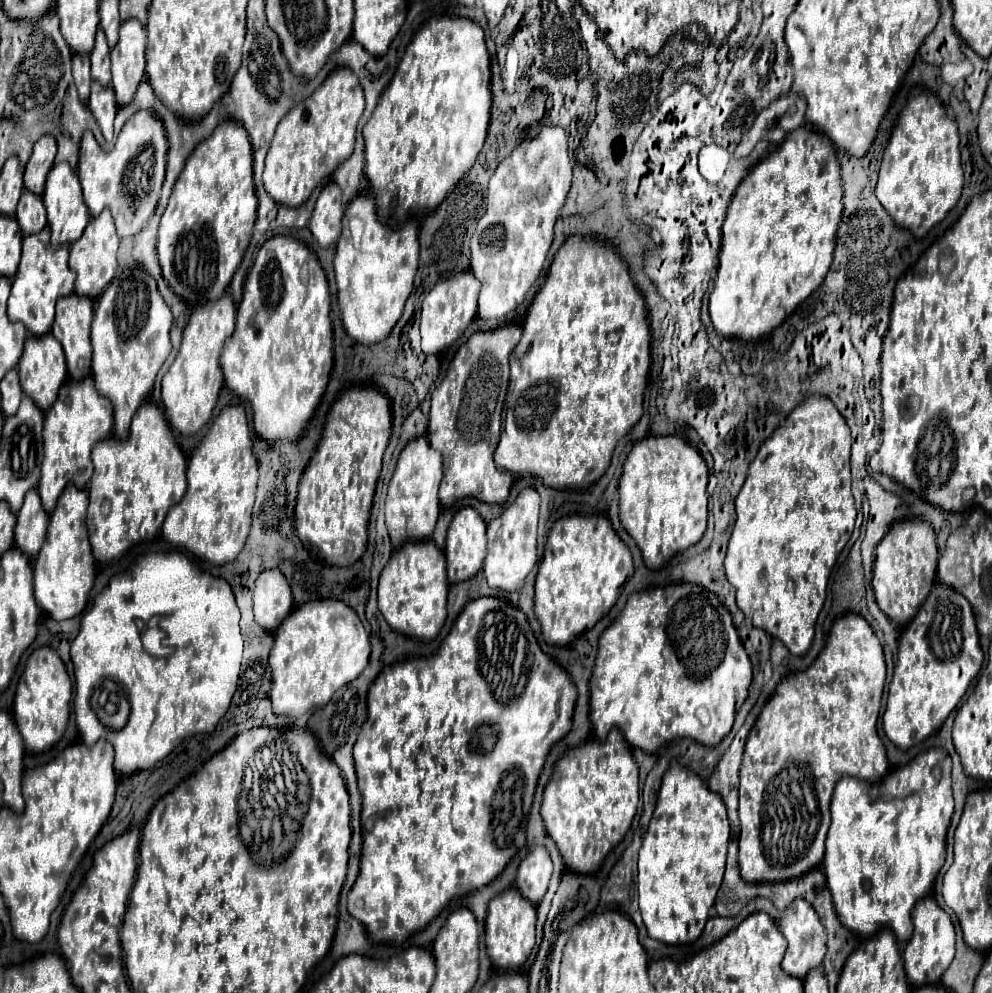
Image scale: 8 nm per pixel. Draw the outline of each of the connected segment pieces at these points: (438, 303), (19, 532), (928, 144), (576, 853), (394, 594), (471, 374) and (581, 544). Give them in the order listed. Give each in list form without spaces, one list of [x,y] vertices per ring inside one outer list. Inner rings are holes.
[[[471,272],[455,274],[453,278],[437,282],[437,286],[425,296],[421,310],[421,346],[425,354],[437,354],[449,348],[471,324],[477,314],[477,298],[479,298],[479,282]]]
[[[31,490],[25,496],[23,508],[17,514],[17,526],[15,526],[15,546],[29,558],[35,558],[45,542],[45,530],[47,530],[49,514],[45,514],[41,506],[41,498],[37,490]]]
[[[915,90],[883,152],[875,196],[893,218],[895,226],[909,230],[921,240],[957,204],[961,188],[963,168],[957,122],[933,94]]]
[[[611,730],[605,742],[597,742],[597,740],[585,742],[565,752],[559,758],[545,786],[541,816],[545,822],[547,834],[557,844],[565,866],[579,874],[591,874],[603,866],[605,856],[623,840],[637,812],[637,804],[639,804],[639,766],[633,758],[631,746],[621,738],[619,730]]]
[[[431,540],[419,544],[411,542],[401,550],[395,550],[389,564],[381,572],[379,610],[393,630],[421,642],[431,642],[437,638],[447,620],[447,590],[445,554]]]
[[[503,326],[493,332],[475,332],[455,354],[447,376],[431,398],[427,440],[441,454],[443,482],[439,500],[443,506],[473,496],[485,504],[505,504],[513,476],[493,462],[499,444],[501,414],[509,380],[509,356],[521,340],[519,326]]]
[[[563,516],[559,518],[547,538],[539,572],[535,578],[535,616],[547,644],[567,646],[577,634],[593,628],[617,602],[621,586],[633,574],[631,552],[625,542],[613,532],[609,520],[603,516]]]

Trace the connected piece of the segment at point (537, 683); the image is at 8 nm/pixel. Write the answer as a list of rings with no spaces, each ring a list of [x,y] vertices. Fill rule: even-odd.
[[[477,598],[473,602],[469,602],[465,606],[465,610],[459,614],[459,618],[455,620],[449,636],[445,638],[445,642],[441,644],[441,648],[437,650],[435,656],[429,658],[413,658],[407,660],[403,664],[393,664],[387,666],[381,672],[381,678],[377,678],[377,682],[373,682],[373,686],[369,688],[369,706],[367,706],[367,720],[365,726],[361,726],[361,734],[357,738],[357,746],[353,748],[353,756],[355,756],[355,768],[357,768],[357,780],[359,780],[359,790],[361,790],[361,798],[363,798],[363,810],[361,810],[361,826],[363,826],[363,850],[361,850],[361,868],[359,868],[359,876],[349,892],[349,904],[347,910],[353,918],[357,918],[359,922],[363,922],[363,926],[367,928],[369,938],[373,940],[373,944],[381,944],[381,942],[403,942],[405,938],[409,938],[413,932],[423,930],[433,918],[439,916],[439,912],[453,900],[459,896],[465,896],[469,892],[475,892],[483,886],[487,886],[489,882],[493,882],[503,868],[507,866],[507,862],[519,852],[517,846],[497,846],[497,842],[493,842],[493,830],[491,830],[491,818],[493,818],[493,798],[497,792],[497,786],[501,784],[503,776],[517,770],[521,772],[523,784],[525,784],[525,794],[527,800],[523,798],[523,826],[527,822],[527,814],[533,802],[533,794],[535,794],[535,786],[539,780],[539,774],[543,770],[545,758],[553,746],[553,742],[561,740],[567,736],[567,732],[571,730],[571,718],[573,718],[573,708],[575,708],[575,686],[569,678],[569,674],[555,664],[537,644],[531,626],[525,618],[525,614],[503,602],[497,598]],[[493,610],[503,610],[505,614],[509,614],[509,622],[511,622],[511,630],[513,630],[513,640],[511,640],[511,650],[507,654],[507,670],[509,676],[505,676],[505,680],[485,680],[485,676],[479,670],[479,646],[477,646],[477,638],[479,638],[479,630],[483,626],[485,614],[493,612]]]

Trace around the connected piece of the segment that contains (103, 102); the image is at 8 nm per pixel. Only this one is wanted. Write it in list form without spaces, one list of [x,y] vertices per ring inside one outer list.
[[[93,82],[91,86],[91,98],[89,98],[89,110],[93,112],[103,136],[107,142],[113,140],[113,118],[119,110],[113,88],[103,88],[99,82]]]

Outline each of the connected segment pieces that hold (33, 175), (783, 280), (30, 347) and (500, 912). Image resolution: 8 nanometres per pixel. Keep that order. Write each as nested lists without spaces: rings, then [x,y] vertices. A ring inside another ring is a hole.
[[[43,136],[35,142],[31,160],[25,168],[25,188],[33,194],[43,194],[45,180],[49,170],[53,168],[53,158],[57,152],[57,142],[53,136]]]
[[[801,126],[737,186],[723,222],[717,280],[709,298],[715,332],[753,340],[773,332],[813,294],[829,272],[843,188],[835,146],[817,130]]]
[[[53,334],[29,338],[29,342],[25,342],[19,370],[23,392],[33,398],[43,412],[49,410],[67,378],[63,348]]]
[[[517,888],[505,890],[503,894],[491,900],[485,918],[485,944],[493,966],[503,970],[517,970],[527,962],[535,946],[535,920],[537,920],[535,906],[521,898],[521,894],[517,894]]]

